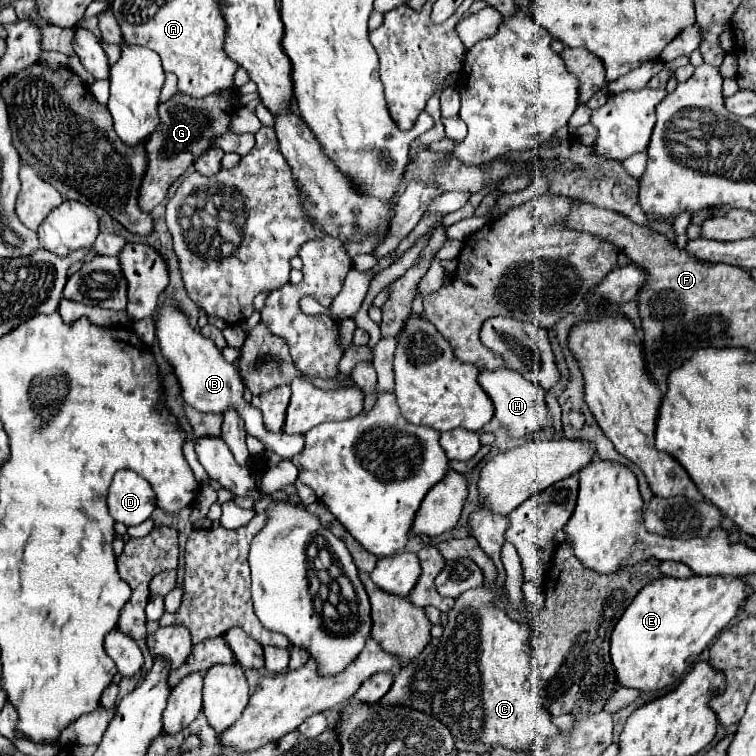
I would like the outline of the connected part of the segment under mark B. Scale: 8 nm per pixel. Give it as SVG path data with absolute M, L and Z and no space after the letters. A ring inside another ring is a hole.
M168 298L164 306L158 310L156 334L158 334L158 342L160 342L164 358L172 364L174 374L180 380L182 396L188 406L196 408L198 412L212 412L212 414L224 414L230 408L234 408L238 410L238 416L244 420L246 432L256 436L266 446L266 450L272 450L280 454L282 458L292 458L302 450L302 442L304 442L302 436L266 430L262 412L244 400L244 384L240 378L240 368L232 362L226 362L222 352L214 346L212 340L204 338L200 332L190 328L188 318L182 314L182 310L174 306L172 298Z

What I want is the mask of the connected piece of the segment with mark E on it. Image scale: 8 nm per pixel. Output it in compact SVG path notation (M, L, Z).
M690 576L690 578L658 578L650 580L624 610L612 632L610 658L614 670L618 672L618 682L640 692L662 690L676 684L698 654L708 648L708 644L728 626L728 622L738 614L742 604L748 598L748 584L742 578L724 578L724 576Z

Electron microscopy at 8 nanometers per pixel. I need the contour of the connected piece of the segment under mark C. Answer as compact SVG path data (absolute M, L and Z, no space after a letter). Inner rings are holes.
M488 588L468 590L460 594L454 608L448 612L444 632L440 638L432 638L430 644L400 672L394 676L394 684L388 694L378 702L382 706L404 706L418 712L426 712L438 718L452 732L456 740L480 742L484 746L504 746L512 752L530 752L536 746L548 744L558 736L560 728L552 722L552 716L538 702L538 696L530 690L530 626L510 620L494 604L494 594Z

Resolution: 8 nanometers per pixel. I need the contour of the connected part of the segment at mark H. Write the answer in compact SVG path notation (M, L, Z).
M500 368L498 372L480 372L480 386L488 392L488 396L494 402L496 420L502 424L502 428L506 428L506 432L512 438L526 438L528 434L534 434L546 426L548 410L545 389L539 385L530 384L518 372L508 368Z

